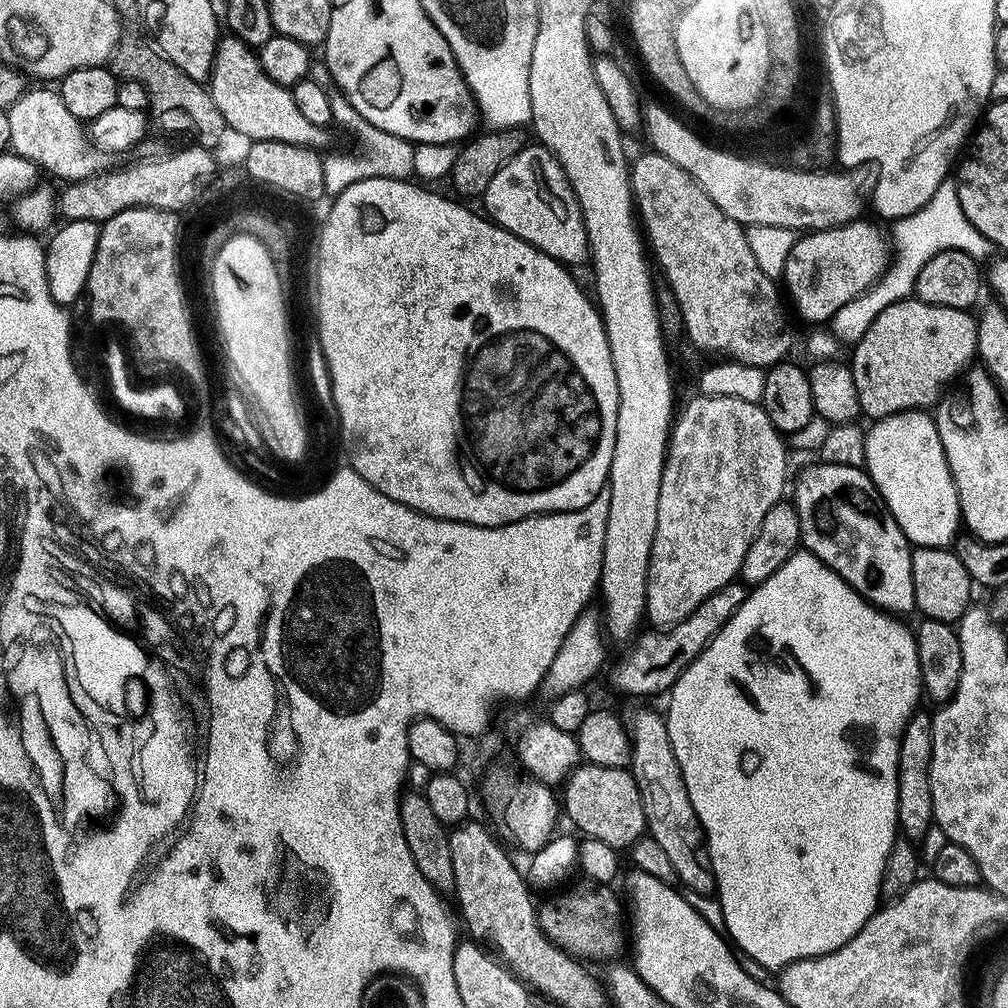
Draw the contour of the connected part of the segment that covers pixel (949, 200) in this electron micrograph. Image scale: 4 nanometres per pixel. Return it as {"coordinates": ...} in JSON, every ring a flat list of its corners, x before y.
{"coordinates":[[952,178,940,183,938,190,934,190,930,202,926,202,924,208,919,208,914,214,895,221,891,228,890,243,894,255,884,277,872,285,867,292,854,298,846,306,842,306,842,310,838,310,830,321,830,331,841,345,854,346,862,338,862,334,870,330,870,322,874,322,874,318,878,318,878,314,882,314,886,306,899,300,909,299,915,293,916,279,922,266,926,266,926,262,930,262,934,254,946,250,958,250,970,254,977,262,984,262,993,255,991,252,994,252,994,245,982,233,974,230,970,218,966,218,958,198,955,179]]}

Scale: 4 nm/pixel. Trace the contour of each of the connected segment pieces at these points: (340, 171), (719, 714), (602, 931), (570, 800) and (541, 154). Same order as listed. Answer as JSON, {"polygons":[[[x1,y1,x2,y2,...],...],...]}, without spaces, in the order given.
{"polygons":[[[339,92,330,94,331,116,335,125,340,124,346,131,356,136,362,143,368,146,358,154,332,154,325,155,323,162,323,188,325,195,334,198,347,186,352,186,354,182,364,181,372,177,390,177,392,180,409,179,413,174,415,145,411,141,400,139,397,136,386,134,385,131,378,130,372,123,366,122,362,114,344,95]],[[797,550,766,582,755,585,748,596,738,606,738,610,718,630,718,634,702,651,698,658,678,678,670,690,668,700,668,733,670,746,674,746,674,758,682,770,686,782,686,794,690,794,690,806,698,814,701,826,704,827,706,859,716,879,715,895,721,904,723,931,727,939,737,949,741,948,750,959,764,968,779,970,795,960,809,960,815,956,825,956,838,950,876,912,882,900,880,883,884,881,886,858,892,849,892,843,898,838,898,768,852,768,864,752,860,740,852,740,856,732,852,728,840,728,840,732,824,732,820,720,808,712,808,696,812,692,796,692,796,668,800,668,800,680,808,672,808,612,812,612,812,580,837,580,840,575,830,570,819,558,807,550]],[[583,883,539,905,540,928,549,941,577,957,585,956,588,960,603,962,615,961,619,957,616,955,624,948,624,930,626,934,626,916,622,911,621,897,616,897,611,892,613,889,603,884]],[[581,763,568,776,562,785,562,812,569,816,584,831,587,838,598,838,606,846,617,850,631,849,632,843,639,840,646,832,646,813,642,811,642,794,638,794,638,782,634,782,628,768,615,768,591,763]],[[543,146,535,147,524,147,506,162,506,166,502,166,502,170,498,170,498,174,494,174,482,197,483,211,493,224,505,228,565,266,573,266,579,260,587,261,590,256,588,235,580,203,576,201,574,190,556,157]]]}

